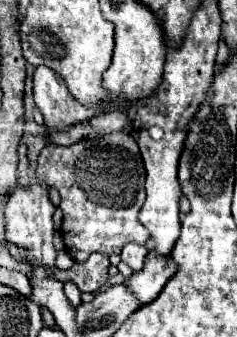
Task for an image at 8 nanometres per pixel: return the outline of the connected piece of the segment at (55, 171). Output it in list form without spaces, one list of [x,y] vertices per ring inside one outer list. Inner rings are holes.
[[[110,133],[96,139],[86,137],[80,143],[70,147],[56,147],[48,143],[38,157],[36,177],[40,183],[46,183],[48,187],[56,187],[60,193],[60,209],[64,213],[62,235],[64,235],[66,251],[74,261],[82,263],[88,259],[90,253],[104,253],[104,255],[120,253],[126,243],[146,245],[150,241],[150,233],[138,221],[138,211],[146,199],[146,193],[144,193],[146,169],[132,135]]]

